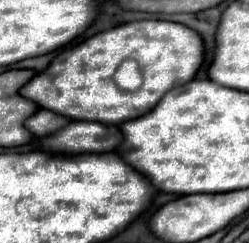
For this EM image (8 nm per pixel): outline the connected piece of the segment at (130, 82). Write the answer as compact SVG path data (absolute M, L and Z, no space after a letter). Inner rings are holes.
M132 21L100 31L62 51L44 71L24 85L20 95L34 101L38 107L72 121L120 125L126 119L154 109L162 95L172 87L188 83L202 65L202 59L202 39L190 27L170 21ZM138 85L142 87L134 93L134 87Z

